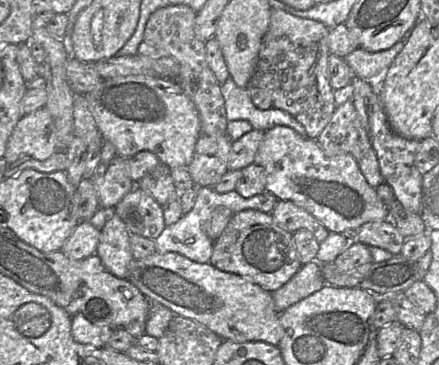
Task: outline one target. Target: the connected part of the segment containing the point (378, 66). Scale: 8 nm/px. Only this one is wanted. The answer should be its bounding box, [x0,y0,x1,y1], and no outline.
[344,39,406,81]

